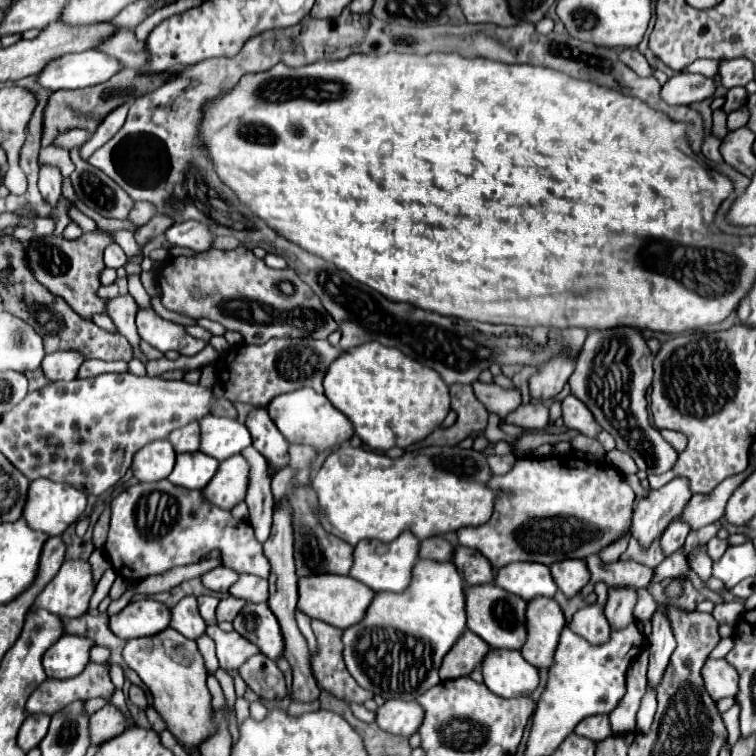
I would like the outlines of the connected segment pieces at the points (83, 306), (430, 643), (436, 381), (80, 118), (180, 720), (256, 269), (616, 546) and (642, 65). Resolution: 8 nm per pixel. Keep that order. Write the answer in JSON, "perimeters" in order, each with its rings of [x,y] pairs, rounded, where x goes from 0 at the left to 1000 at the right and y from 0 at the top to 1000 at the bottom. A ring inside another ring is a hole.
{"perimeters":[[[[140,306],[108,308],[108,313],[98,319],[71,308],[63,313],[45,313],[34,324],[37,351],[45,358],[50,374],[56,374],[66,388],[82,393],[103,417],[119,422],[124,414],[140,414],[140,398],[130,396],[127,385],[132,380],[132,358],[138,356],[135,335],[146,321],[151,321],[151,313],[146,313]]],[[[553,739],[550,747],[548,747],[548,763],[542,769],[542,774],[532,782],[532,784],[513,784],[513,782],[503,782],[495,787],[495,795],[489,798],[489,806],[484,808],[484,816],[474,824],[474,827],[466,827],[463,832],[455,832],[452,837],[452,851],[455,851],[455,861],[452,861],[452,869],[455,869],[455,877],[463,888],[463,893],[471,898],[471,903],[487,914],[492,914],[495,919],[505,919],[511,927],[513,925],[532,925],[532,927],[548,927],[556,917],[563,917],[566,911],[571,911],[574,906],[582,903],[582,896],[579,896],[579,885],[582,885],[582,877],[587,872],[587,866],[595,861],[595,856],[603,851],[603,845],[616,835],[616,795],[614,795],[614,763],[606,758],[606,753],[598,747],[598,742],[587,742],[587,745],[579,745],[579,742],[558,742]]],[[[481,454],[455,464],[429,499],[429,520],[466,560],[471,575],[492,594],[511,597],[558,583],[585,562],[595,544],[587,501],[569,485],[537,472],[521,459]]],[[[161,91],[146,107],[132,110],[132,112],[98,118],[98,120],[74,120],[66,128],[66,136],[63,136],[61,149],[58,149],[56,194],[63,194],[71,187],[77,173],[106,168],[106,171],[116,171],[116,173],[124,176],[143,149],[148,149],[151,144],[156,144],[159,139],[172,134],[172,123],[175,123],[175,128],[185,128],[188,123],[198,123],[198,118],[209,118],[209,112],[220,110],[230,99],[233,99],[233,94],[220,94],[220,97],[206,97],[204,99],[204,97],[183,97],[177,91]]],[[[222,829],[204,843],[172,845],[161,866],[169,882],[183,890],[201,917],[201,935],[220,956],[220,964],[230,972],[230,978],[243,988],[246,996],[262,991],[262,985],[267,985],[267,980],[283,970],[283,948],[278,948],[283,938],[278,930],[280,919],[272,909],[275,888],[259,848],[246,848],[241,837]]],[[[315,327],[307,332],[278,329],[272,335],[262,335],[257,340],[233,340],[217,351],[212,358],[212,380],[214,380],[214,403],[225,411],[241,414],[254,422],[280,422],[288,425],[296,435],[315,438],[323,443],[325,454],[347,456],[360,446],[386,446],[386,448],[431,448],[439,438],[447,435],[447,427],[431,414],[421,390],[386,358],[386,356],[357,356],[347,343],[336,340],[336,335],[325,327]],[[373,374],[386,377],[386,388],[373,382]]],[[[828,708],[828,710],[817,713],[815,718],[804,721],[799,729],[794,729],[794,737],[796,737],[796,742],[802,742],[802,745],[807,745],[807,742],[817,742],[817,737],[820,737],[820,734],[828,729],[831,713],[833,713],[833,708]]],[[[823,65],[817,73],[820,73],[820,81],[828,83],[833,91],[839,91],[847,102],[862,99],[862,91],[860,91],[854,75],[844,65]]]]}

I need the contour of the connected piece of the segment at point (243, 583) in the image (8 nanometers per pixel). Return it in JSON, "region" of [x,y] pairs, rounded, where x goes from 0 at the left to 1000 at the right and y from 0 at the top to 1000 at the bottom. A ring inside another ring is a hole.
{"region":[[[317,761],[317,766],[304,776],[304,784],[328,798],[354,795],[354,769],[336,761]]]}

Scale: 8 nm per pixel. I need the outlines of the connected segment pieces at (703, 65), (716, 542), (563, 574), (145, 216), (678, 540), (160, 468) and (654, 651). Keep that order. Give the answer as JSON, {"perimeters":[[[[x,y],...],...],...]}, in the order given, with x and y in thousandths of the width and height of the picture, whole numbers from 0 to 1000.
{"perimeters":[[[[923,78],[915,86],[910,86],[907,94],[926,97],[934,102],[944,102],[944,99],[950,99],[950,86],[952,86],[952,81],[944,81],[944,78]]],[[[942,710],[939,716],[937,716],[937,737],[942,739],[942,742],[950,742],[952,739],[952,734],[960,729],[960,716],[955,716],[955,713],[950,713],[950,710]]],[[[770,739],[738,742],[738,745],[733,745],[728,750],[728,755],[730,755],[730,763],[733,763],[738,779],[749,790],[759,790],[780,769],[778,750],[775,750],[775,745]]],[[[183,266],[177,271],[177,276],[172,279],[172,292],[177,292],[180,298],[193,298],[204,284],[209,284],[209,276],[204,276],[204,271],[198,271],[196,266]]],[[[894,687],[884,694],[884,700],[873,710],[873,724],[876,724],[878,737],[886,737],[889,731],[894,731],[905,721],[910,702],[913,702],[913,697],[907,692],[902,692],[899,687]]],[[[220,581],[201,583],[177,602],[177,610],[175,610],[177,631],[188,639],[220,634],[230,620],[230,607],[233,607],[233,599],[225,583]]],[[[870,806],[862,813],[862,840],[857,843],[857,864],[860,864],[860,880],[857,880],[857,901],[868,909],[876,898],[876,890],[886,874],[886,864],[892,861],[894,848],[886,832],[886,821],[881,821],[881,811]]]]}

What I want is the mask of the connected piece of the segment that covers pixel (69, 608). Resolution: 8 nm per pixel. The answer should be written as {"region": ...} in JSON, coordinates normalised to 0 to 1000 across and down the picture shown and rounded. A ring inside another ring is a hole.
{"region":[[[85,742],[77,761],[48,790],[45,803],[61,806],[82,819],[106,816],[116,808],[116,795],[124,784],[122,750],[116,742]]]}

